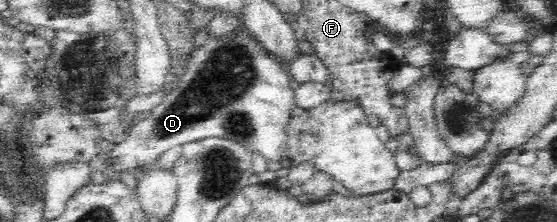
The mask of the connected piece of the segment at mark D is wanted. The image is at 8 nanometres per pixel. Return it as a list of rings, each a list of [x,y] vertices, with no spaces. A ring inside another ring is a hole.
[[[237,28],[219,36],[210,35],[192,52],[187,70],[179,79],[175,90],[164,97],[163,102],[153,108],[147,118],[139,120],[123,142],[107,152],[107,163],[111,170],[119,173],[131,172],[135,168],[156,162],[164,152],[177,144],[181,147],[211,137],[237,141],[253,154],[269,161],[277,162],[283,156],[287,140],[285,128],[295,108],[295,92],[290,87],[291,76],[286,65],[265,50],[245,28]]]

